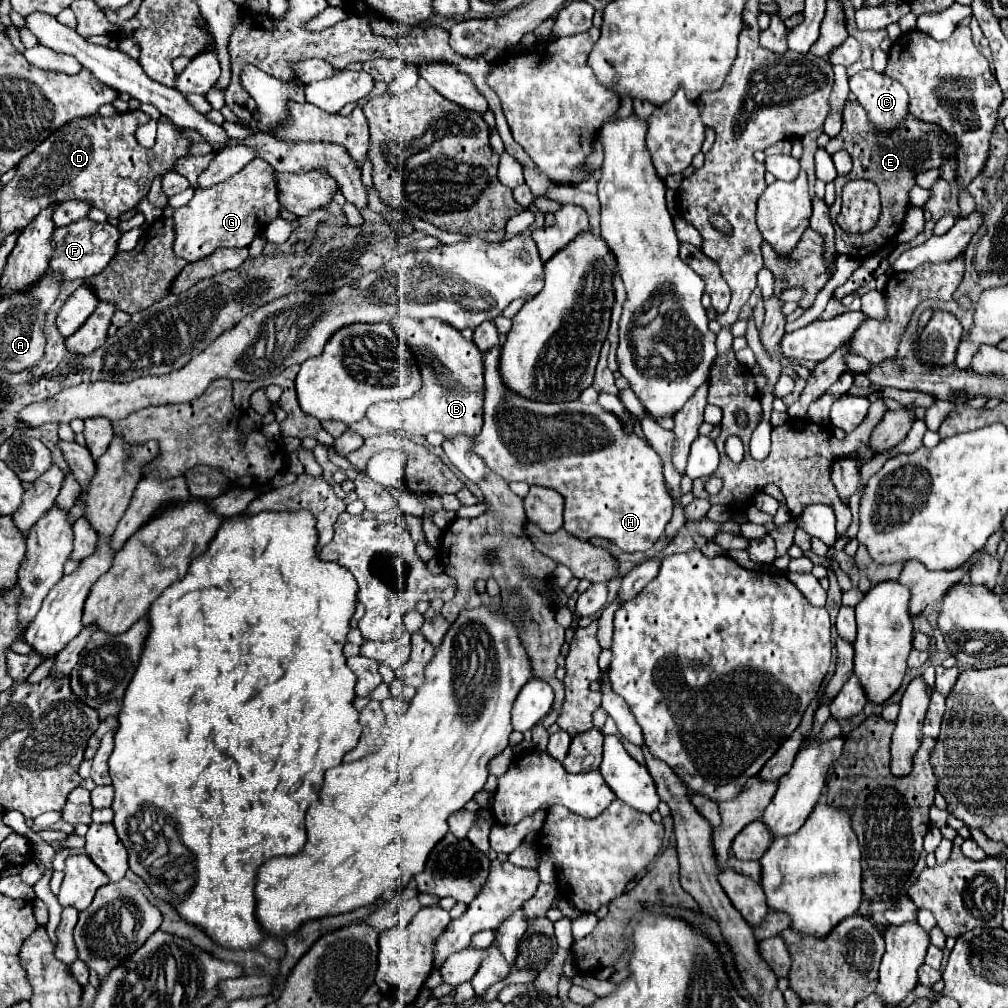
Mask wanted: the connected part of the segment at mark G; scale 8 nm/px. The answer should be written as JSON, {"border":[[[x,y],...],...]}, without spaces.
{"border":[[[256,158],[228,180],[210,188],[198,188],[186,206],[174,210],[176,240],[172,248],[176,256],[188,262],[202,260],[218,248],[244,248],[278,216],[280,206],[276,198],[274,168],[266,160]]]}

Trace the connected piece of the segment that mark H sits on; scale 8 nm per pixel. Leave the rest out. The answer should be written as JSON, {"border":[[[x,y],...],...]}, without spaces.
{"border":[[[500,348],[484,354],[484,426],[478,434],[476,450],[490,470],[500,474],[506,482],[528,482],[530,486],[544,486],[560,492],[566,500],[564,530],[580,540],[606,538],[624,552],[646,552],[662,536],[672,518],[674,502],[666,492],[662,476],[662,460],[658,452],[636,434],[626,434],[618,418],[598,404],[560,402],[544,404],[526,400],[504,388],[498,372]]]}

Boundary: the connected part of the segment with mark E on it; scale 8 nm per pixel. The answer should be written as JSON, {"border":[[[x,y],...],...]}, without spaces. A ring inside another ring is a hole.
{"border":[[[846,102],[842,130],[838,136],[830,138],[830,142],[826,144],[828,154],[834,154],[838,150],[850,152],[850,156],[854,160],[854,168],[850,174],[838,176],[834,180],[836,200],[830,206],[830,220],[836,230],[836,252],[846,254],[850,258],[868,258],[870,254],[874,254],[876,250],[880,250],[882,246],[892,242],[892,238],[900,230],[904,216],[906,216],[906,210],[908,210],[908,192],[916,184],[914,176],[918,172],[938,168],[944,158],[954,158],[956,156],[956,142],[952,142],[952,138],[948,134],[944,134],[944,130],[940,130],[940,126],[926,124],[914,116],[908,116],[906,122],[902,126],[898,126],[898,130],[894,130],[894,134],[890,134],[890,136],[878,134],[870,126],[870,122],[866,122],[866,112],[862,110],[862,106],[858,102]],[[854,178],[872,180],[880,190],[880,202],[882,202],[880,220],[872,230],[868,230],[864,234],[848,234],[836,222],[836,216],[840,212],[842,188],[848,180],[854,180]]]}

